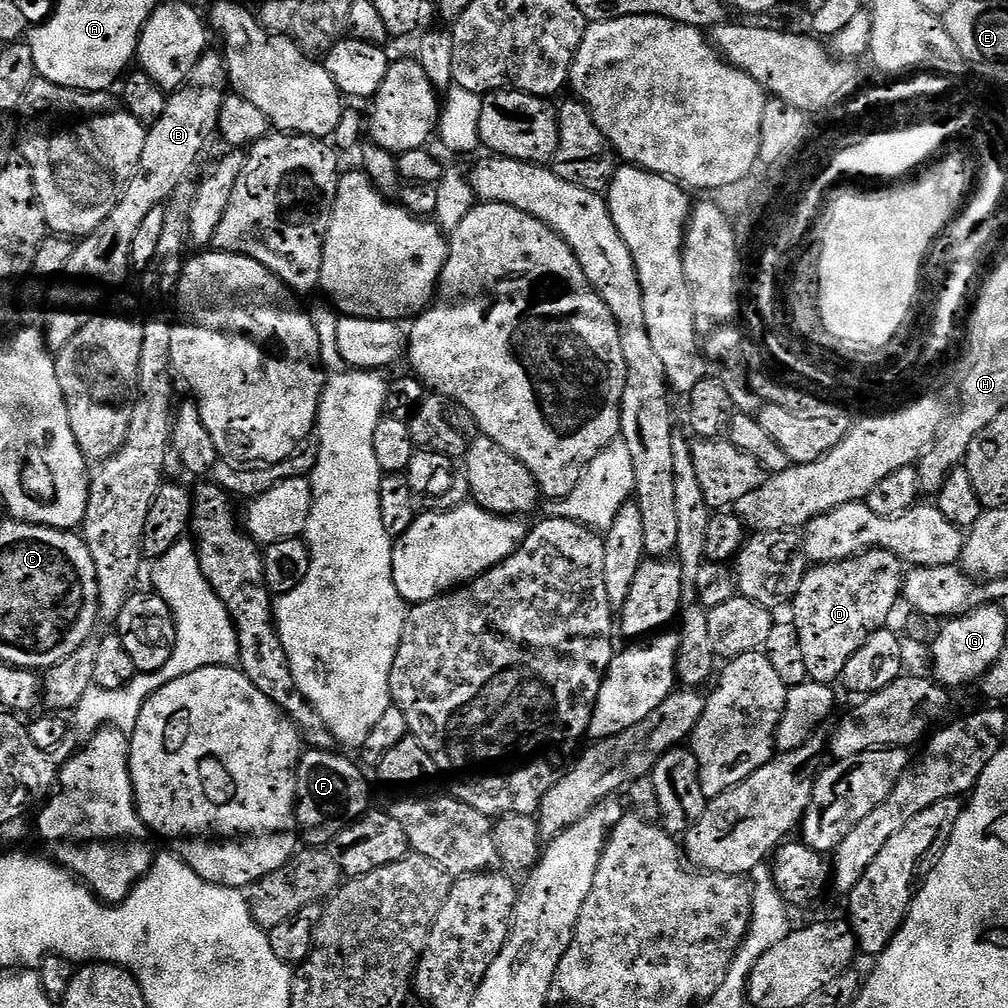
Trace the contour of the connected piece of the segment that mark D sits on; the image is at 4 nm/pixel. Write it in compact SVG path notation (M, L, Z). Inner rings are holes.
M870 548L867 552L859 552L857 556L833 564L809 567L802 578L802 586L798 586L798 594L790 602L793 616L791 619L797 628L809 681L829 686L839 681L846 662L850 662L850 654L854 654L854 650L858 650L858 646L862 646L862 642L866 642L872 632L885 627L896 608L896 603L901 603L905 571L904 561L885 548Z

